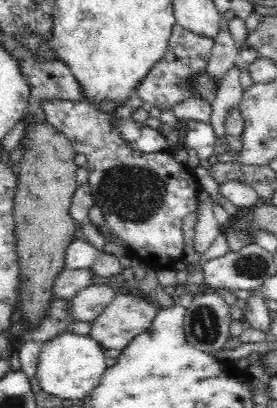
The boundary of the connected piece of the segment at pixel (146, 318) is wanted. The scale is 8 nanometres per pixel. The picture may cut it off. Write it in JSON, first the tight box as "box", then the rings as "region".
{"box":[89,294,159,351],"region":[[[117,294],[104,312],[91,323],[89,336],[105,349],[121,351],[138,334],[150,329],[158,312],[159,306],[151,299]]]}

